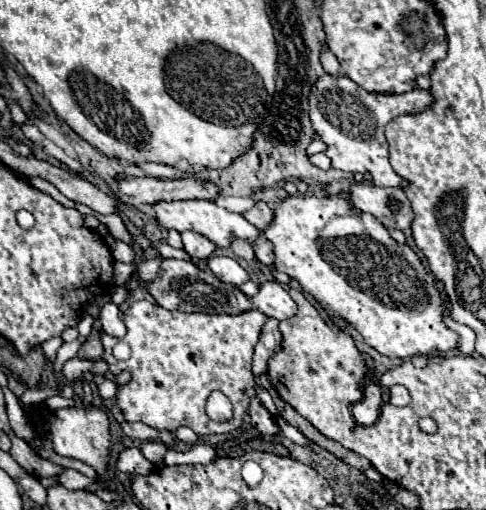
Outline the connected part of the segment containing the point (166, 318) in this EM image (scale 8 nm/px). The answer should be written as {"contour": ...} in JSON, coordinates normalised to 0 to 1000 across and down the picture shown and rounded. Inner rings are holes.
{"contour":[[[284,588],[272,592],[251,620],[263,651],[251,671],[259,671],[272,682],[272,698],[259,710],[247,710],[230,698],[230,682],[239,675],[235,659],[222,659],[218,651],[206,651],[206,667],[214,678],[214,710],[222,714],[222,725],[239,737],[255,725],[272,733],[263,753],[239,757],[235,773],[235,796],[226,800],[230,816],[243,827],[296,827],[313,839],[325,843],[366,843],[370,835],[395,839],[403,851],[453,851],[453,847],[477,847],[498,835],[498,820],[514,796],[514,784],[527,776],[527,749],[519,737],[519,698],[523,698],[523,678],[535,663],[539,639],[547,635],[551,620],[539,616],[535,608],[514,608],[498,612],[490,620],[469,620],[469,616],[383,616],[370,608],[342,608],[325,596],[313,596],[305,588]],[[436,765],[453,765],[465,773],[477,792],[481,792],[481,820],[469,831],[444,831],[432,824],[420,808],[424,784]]]}

